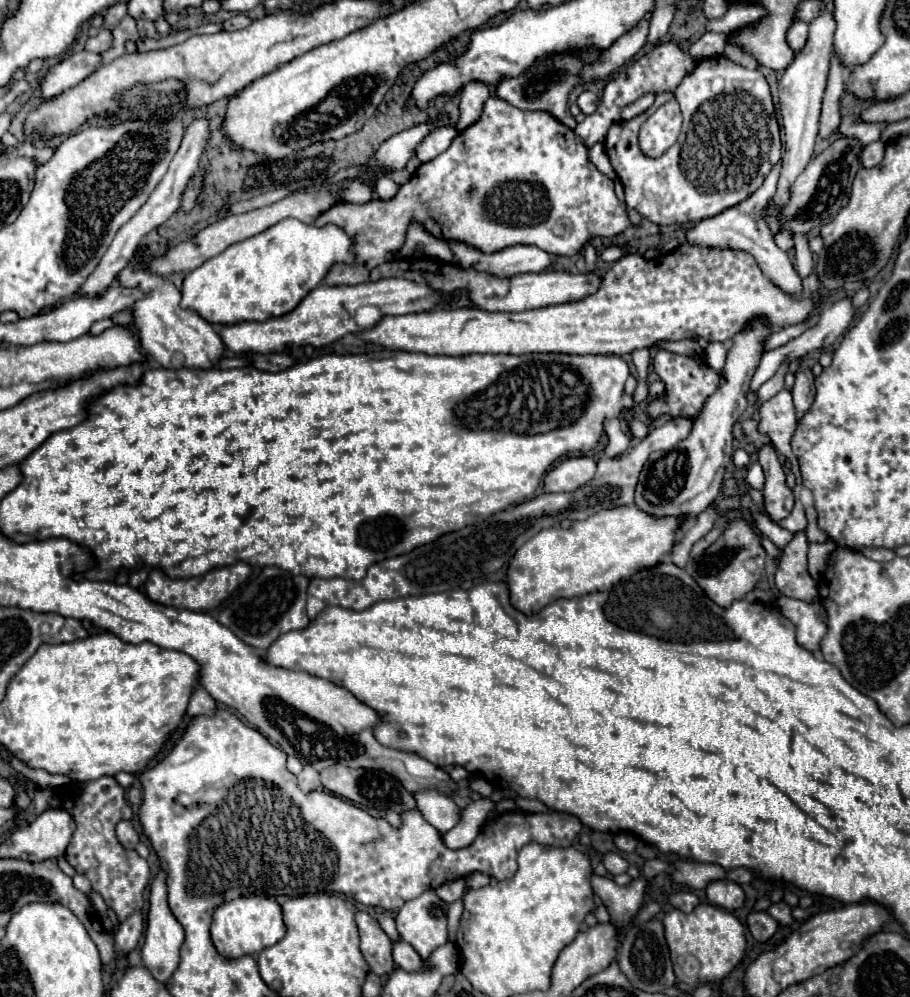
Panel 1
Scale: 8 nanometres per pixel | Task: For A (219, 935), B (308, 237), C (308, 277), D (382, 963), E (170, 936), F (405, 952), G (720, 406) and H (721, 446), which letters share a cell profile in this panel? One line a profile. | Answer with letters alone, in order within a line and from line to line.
A
B C
D
E
F
G H

